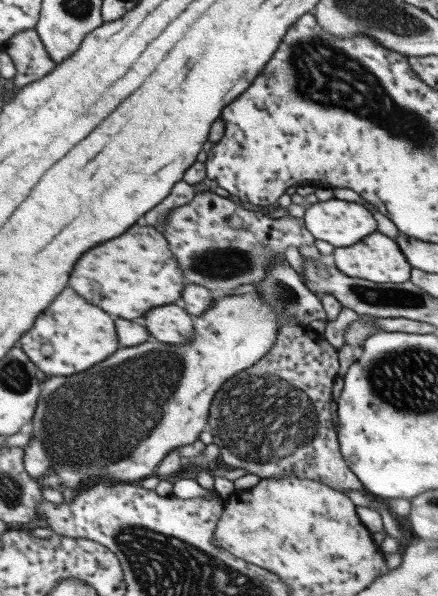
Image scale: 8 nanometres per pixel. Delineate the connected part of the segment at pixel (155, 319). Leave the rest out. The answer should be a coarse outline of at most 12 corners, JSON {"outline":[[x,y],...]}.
{"outline":[[175,304],[151,310],[153,340],[187,345],[193,316]]}

